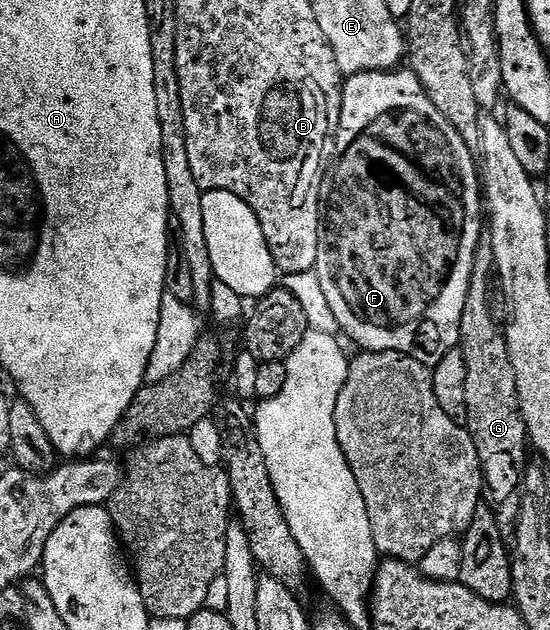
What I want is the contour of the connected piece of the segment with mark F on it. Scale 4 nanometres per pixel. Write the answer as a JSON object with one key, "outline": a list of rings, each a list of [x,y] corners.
{"outline":[[[393,69],[393,70],[390,70],[390,71],[360,71],[360,72],[359,72],[359,73],[357,73],[357,74],[356,74],[356,75],[349,75],[349,76],[347,76],[347,78],[345,78],[345,79],[344,79],[344,80],[343,80],[343,83],[342,83],[342,90],[341,90],[341,92],[340,92],[340,96],[341,96],[341,97],[342,97],[342,105],[341,105],[341,106],[340,106],[340,127],[339,127],[339,128],[338,128],[338,129],[337,129],[337,131],[336,131],[336,145],[335,145],[335,148],[334,148],[334,155],[335,155],[335,158],[337,158],[337,157],[338,157],[338,158],[340,158],[340,160],[338,160],[338,161],[337,161],[337,163],[336,163],[336,164],[334,164],[334,165],[333,165],[333,167],[332,167],[332,164],[331,164],[331,167],[330,167],[330,174],[329,174],[329,175],[328,175],[328,176],[327,176],[327,179],[326,179],[326,190],[325,190],[325,191],[324,191],[324,192],[323,192],[323,195],[322,195],[322,214],[321,214],[321,217],[320,217],[320,240],[319,240],[319,241],[318,241],[318,257],[317,257],[317,258],[316,258],[316,265],[315,265],[315,268],[314,268],[314,270],[315,270],[315,272],[316,272],[316,276],[317,276],[317,277],[318,277],[318,281],[322,281],[322,289],[323,289],[323,291],[325,291],[325,292],[326,292],[326,301],[330,301],[330,309],[331,309],[331,310],[332,310],[332,312],[333,312],[333,313],[334,313],[334,317],[338,317],[338,325],[339,325],[339,326],[340,326],[340,329],[341,329],[341,332],[343,332],[343,334],[344,334],[344,335],[345,335],[345,336],[346,336],[346,335],[347,335],[347,334],[348,334],[348,335],[349,335],[349,337],[350,337],[350,338],[352,338],[352,339],[353,339],[353,341],[354,341],[354,342],[356,342],[356,343],[357,343],[357,345],[358,345],[358,346],[357,346],[357,348],[360,348],[360,349],[363,349],[363,350],[366,350],[366,351],[397,351],[397,352],[398,352],[398,353],[402,353],[402,354],[403,354],[403,355],[409,355],[409,356],[410,356],[410,357],[414,357],[414,358],[415,358],[415,359],[417,359],[417,360],[418,360],[418,361],[422,361],[422,362],[423,362],[423,363],[425,363],[425,364],[426,364],[426,366],[427,366],[427,367],[428,367],[428,368],[430,368],[430,369],[431,369],[431,368],[434,368],[434,367],[436,367],[436,366],[437,366],[437,365],[438,365],[438,361],[442,361],[442,357],[446,357],[446,353],[450,353],[450,349],[454,349],[454,348],[455,348],[455,347],[459,347],[459,346],[460,346],[460,326],[461,326],[461,325],[462,325],[462,309],[466,309],[466,297],[467,297],[467,296],[468,296],[468,290],[469,290],[469,289],[470,289],[470,277],[471,277],[471,276],[472,276],[472,266],[473,266],[473,265],[474,265],[474,257],[475,257],[475,256],[476,256],[476,249],[477,249],[477,247],[479,247],[479,246],[480,246],[480,244],[481,244],[481,242],[482,242],[482,236],[480,236],[480,203],[481,203],[481,207],[482,207],[482,175],[481,175],[481,172],[480,172],[480,171],[479,171],[479,170],[478,170],[478,159],[477,159],[477,156],[476,156],[476,155],[475,155],[475,154],[474,154],[474,151],[473,151],[473,148],[471,148],[471,147],[468,147],[468,146],[467,146],[467,145],[466,145],[466,141],[462,141],[462,133],[458,133],[458,129],[454,129],[454,125],[450,125],[450,121],[446,121],[446,117],[445,117],[445,116],[444,116],[444,115],[443,115],[443,114],[442,114],[442,113],[438,113],[438,109],[434,109],[434,101],[430,101],[430,97],[426,97],[426,93],[425,93],[425,92],[424,92],[424,90],[423,90],[423,89],[422,89],[422,85],[421,85],[421,84],[420,84],[420,82],[419,82],[419,81],[418,81],[418,77],[417,77],[417,76],[416,76],[416,75],[415,75],[415,74],[414,74],[414,73],[413,73],[413,72],[412,72],[412,71],[411,71],[411,70],[410,70],[410,69]]]}

